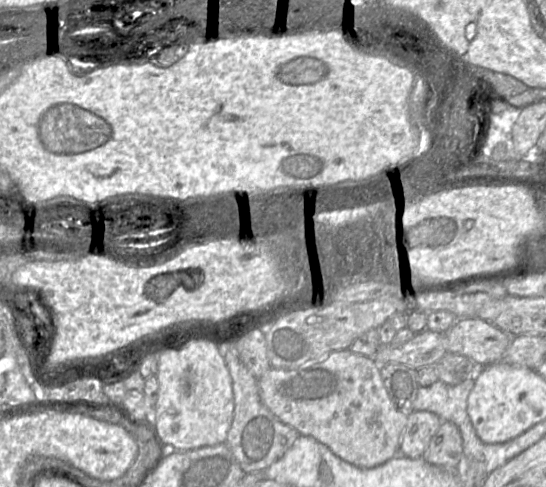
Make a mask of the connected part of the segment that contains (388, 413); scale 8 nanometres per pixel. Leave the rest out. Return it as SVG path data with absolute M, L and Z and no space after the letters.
M347 350L331 352L318 361L295 369L270 368L258 378L263 404L283 423L300 435L314 438L341 460L362 468L374 468L399 454L399 444L409 412L400 412L389 399L380 376L380 366L373 357Z

